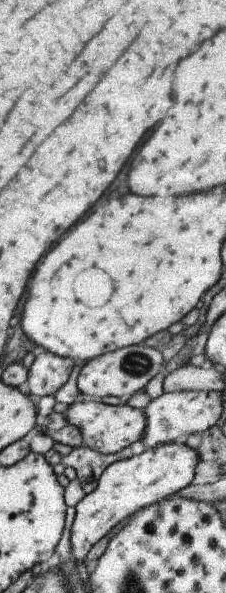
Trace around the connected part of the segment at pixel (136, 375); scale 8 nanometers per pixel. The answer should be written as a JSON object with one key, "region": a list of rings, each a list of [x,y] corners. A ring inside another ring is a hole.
{"region":[[[145,342],[126,346],[85,362],[77,377],[77,388],[83,395],[97,395],[101,398],[114,395],[127,399],[145,389],[147,383],[162,370],[164,363],[162,352],[147,346]]]}

